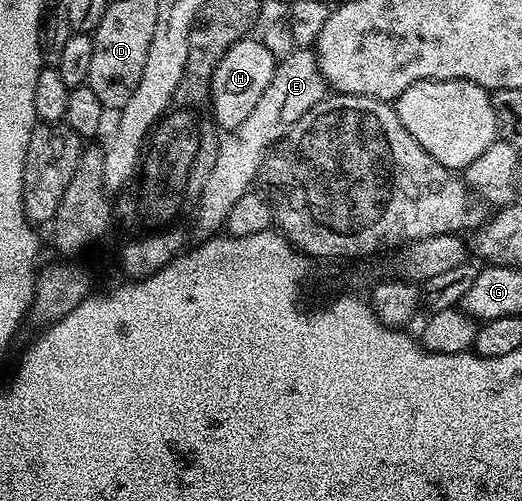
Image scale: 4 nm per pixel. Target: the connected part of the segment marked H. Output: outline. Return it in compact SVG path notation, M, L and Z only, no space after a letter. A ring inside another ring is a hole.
M249 35L241 41L235 41L216 63L210 86L210 106L215 122L221 130L238 127L238 123L242 123L242 119L250 115L251 109L258 104L262 91L266 91L276 70L278 58L267 49L263 40L256 38L255 41L254 38L255 36Z

